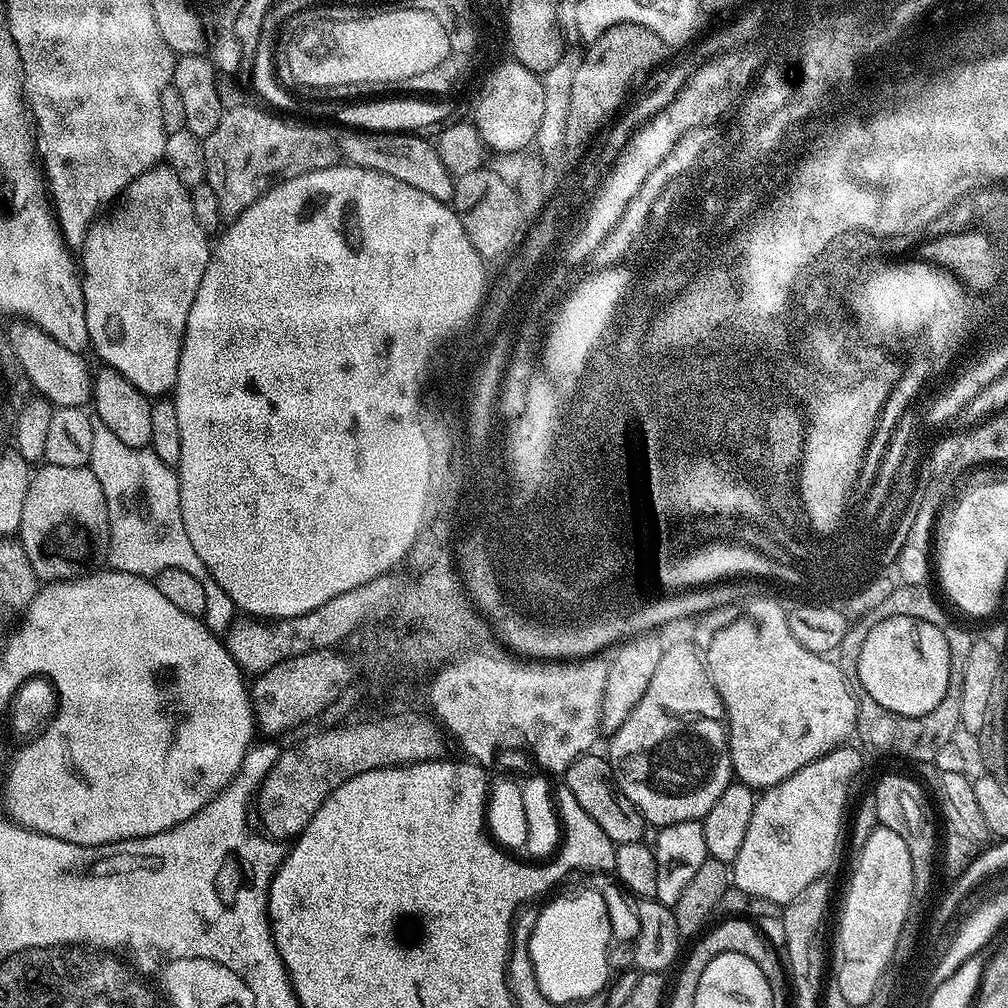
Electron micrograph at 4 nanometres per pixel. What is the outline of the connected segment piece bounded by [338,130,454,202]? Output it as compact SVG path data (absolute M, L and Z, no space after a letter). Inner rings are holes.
M341 132L338 152L343 163L353 164L362 170L374 170L378 174L390 174L390 178L398 178L398 182L406 182L406 186L414 186L414 190L422 190L422 194L430 194L430 198L451 201L454 177L442 166L442 158L431 139L423 140L423 135L411 132Z

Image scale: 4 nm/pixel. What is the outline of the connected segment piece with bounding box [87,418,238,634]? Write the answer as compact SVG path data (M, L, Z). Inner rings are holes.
M102 421L90 422L93 431L90 458L87 467L92 469L102 494L106 494L106 510L110 538L106 564L111 571L129 572L135 576L154 578L162 570L177 568L186 570L202 586L206 594L206 610L202 617L211 632L227 633L233 620L237 619L238 609L235 602L214 582L206 570L202 558L194 554L190 538L186 535L186 526L182 526L180 509L180 483L173 465L162 462L151 447L131 448L112 433Z

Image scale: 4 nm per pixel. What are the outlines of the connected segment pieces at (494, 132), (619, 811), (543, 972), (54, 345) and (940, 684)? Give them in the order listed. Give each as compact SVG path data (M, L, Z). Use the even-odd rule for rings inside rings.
M511 66L496 69L489 76L491 91L487 100L483 104L474 104L474 123L478 134L484 140L485 149L523 153L533 143L542 122L544 81L535 72Z
M596 755L579 756L563 772L563 787L568 788L570 794L574 794L574 798L578 798L578 806L582 806L582 810L586 810L586 814L590 814L590 818L594 818L598 826L602 826L602 834L606 834L606 838L610 838L613 844L643 841L644 828L646 829L644 817L640 815L634 802L630 802L630 798L626 798L626 794L622 794L622 790L616 785L616 775L612 773L612 765L603 755Z
M584 890L574 896L558 898L537 913L528 952L540 993L557 1006L575 1004L599 995L609 983L608 946L612 932L603 893Z
M20 326L9 334L7 343L18 356L31 387L43 399L51 401L53 407L78 408L85 407L92 397L91 367L88 368L84 356L72 350L66 350L62 342L54 342L50 334L35 326Z
M888 620L888 624L880 624L880 628L876 628L876 632L863 633L861 639L861 650L859 655L855 657L857 664L858 684L866 689L878 705L885 710L893 712L895 715L905 716L907 712L926 712L928 708L938 708L935 704L936 700L940 700L940 692L944 691L944 680L948 680L948 648L944 648L944 636L940 636L940 632L936 632L936 628L928 628L928 624L916 624L916 620Z

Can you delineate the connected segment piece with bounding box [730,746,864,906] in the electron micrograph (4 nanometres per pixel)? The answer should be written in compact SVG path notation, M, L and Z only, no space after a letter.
M841 746L827 752L822 758L802 766L802 770L790 774L790 778L759 793L750 826L746 826L742 850L738 850L736 859L730 865L730 880L735 888L748 897L769 899L770 902L787 906L823 877L820 875L836 860L836 847L840 844L840 831L844 828L848 791L852 788L852 779L859 774L864 764L859 750L852 747Z

